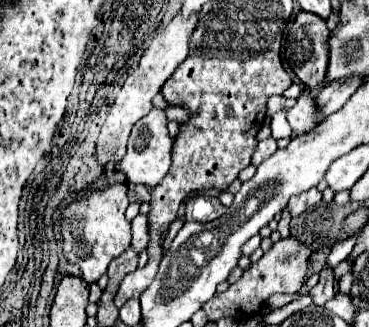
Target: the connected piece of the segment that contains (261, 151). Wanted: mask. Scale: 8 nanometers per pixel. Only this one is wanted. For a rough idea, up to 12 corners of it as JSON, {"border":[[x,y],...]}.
{"border":[[273,137],[258,142],[251,164],[259,166],[278,149]]}

